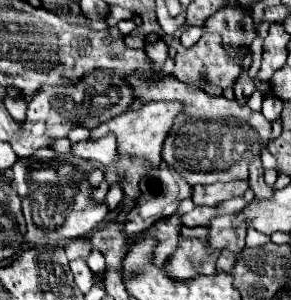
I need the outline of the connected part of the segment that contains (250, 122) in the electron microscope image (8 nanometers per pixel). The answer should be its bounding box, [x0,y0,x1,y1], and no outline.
[128,75,272,185]

